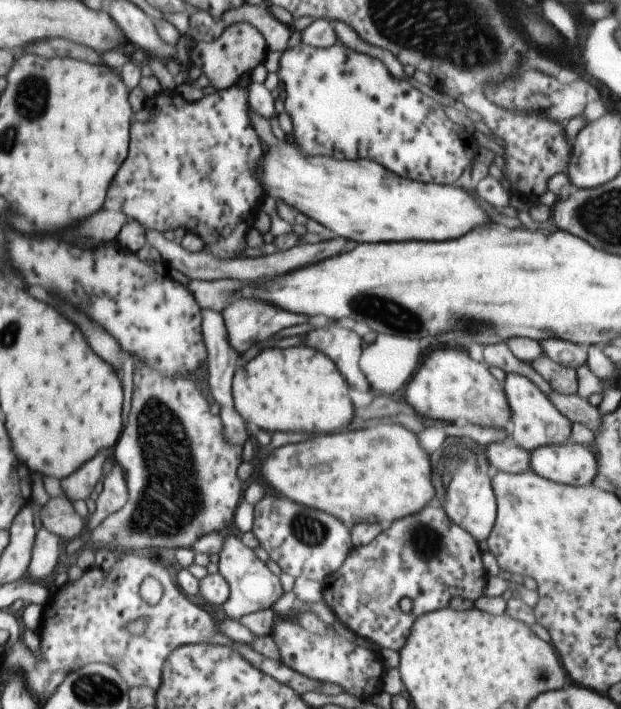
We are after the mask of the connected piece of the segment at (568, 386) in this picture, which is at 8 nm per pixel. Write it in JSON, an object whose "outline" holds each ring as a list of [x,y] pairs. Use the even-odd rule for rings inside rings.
{"outline":[[[537,356],[533,362],[528,362],[531,368],[534,368],[549,384],[550,388],[557,394],[575,395],[577,390],[576,371],[572,368],[559,366],[557,362],[551,362],[545,356]]]}

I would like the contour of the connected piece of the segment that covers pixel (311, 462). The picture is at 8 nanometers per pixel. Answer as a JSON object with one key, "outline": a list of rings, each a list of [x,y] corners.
{"outline":[[[389,422],[345,434],[319,434],[313,440],[275,448],[271,454],[266,454],[259,472],[266,489],[285,494],[285,498],[293,498],[293,502],[301,502],[303,506],[313,506],[313,510],[325,510],[327,514],[341,518],[340,521],[349,527],[361,522],[389,526],[393,520],[419,513],[435,495],[429,480],[429,464],[417,446],[415,434]]]}

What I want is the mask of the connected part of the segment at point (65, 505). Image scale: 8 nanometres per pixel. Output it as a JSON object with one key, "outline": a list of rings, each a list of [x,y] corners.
{"outline":[[[51,496],[42,506],[40,520],[55,536],[67,542],[79,537],[85,528],[84,518],[75,512],[72,501],[67,496]]]}

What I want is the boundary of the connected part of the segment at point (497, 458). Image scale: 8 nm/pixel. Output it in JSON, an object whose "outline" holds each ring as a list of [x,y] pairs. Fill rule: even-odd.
{"outline":[[[509,436],[507,444],[495,442],[484,447],[488,464],[499,472],[519,474],[531,470],[531,454],[529,451],[515,446]]]}

